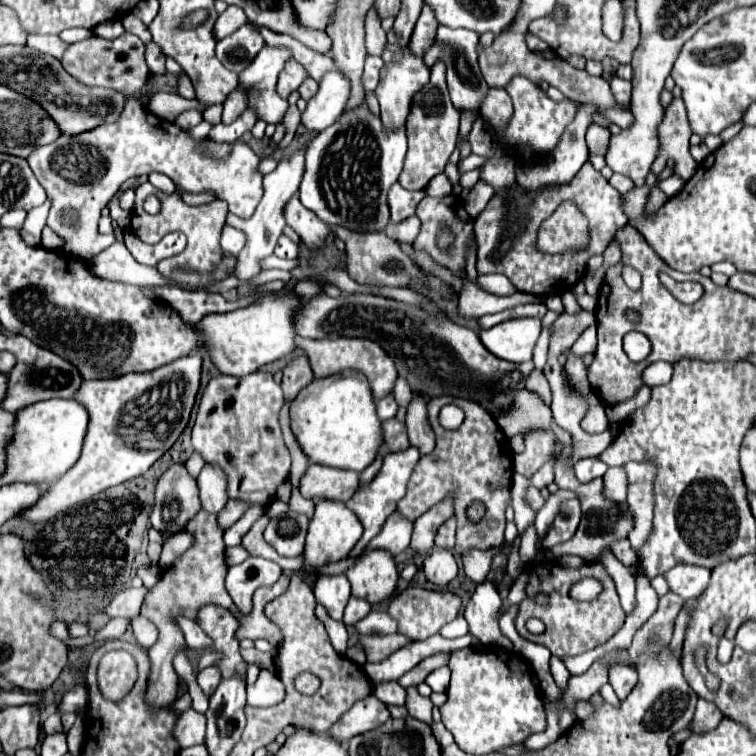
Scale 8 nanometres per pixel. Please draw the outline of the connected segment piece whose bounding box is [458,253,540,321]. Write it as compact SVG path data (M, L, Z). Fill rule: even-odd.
M470 253L468 259L468 267L466 267L466 277L462 281L462 289L458 295L458 317L462 319L478 319L486 313L498 313L502 309L520 305L520 303L536 303L540 301L534 295L526 295L526 293L514 293L510 297L500 297L500 295L492 295L486 293L478 283L476 283L476 253Z

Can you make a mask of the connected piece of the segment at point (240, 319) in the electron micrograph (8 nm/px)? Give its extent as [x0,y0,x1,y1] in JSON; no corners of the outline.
[196,295,302,375]

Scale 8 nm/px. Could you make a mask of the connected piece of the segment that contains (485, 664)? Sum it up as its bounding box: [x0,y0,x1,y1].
[440,647,546,755]

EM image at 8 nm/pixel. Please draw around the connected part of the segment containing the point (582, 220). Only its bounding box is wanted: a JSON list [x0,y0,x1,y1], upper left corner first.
[536,201,588,253]

